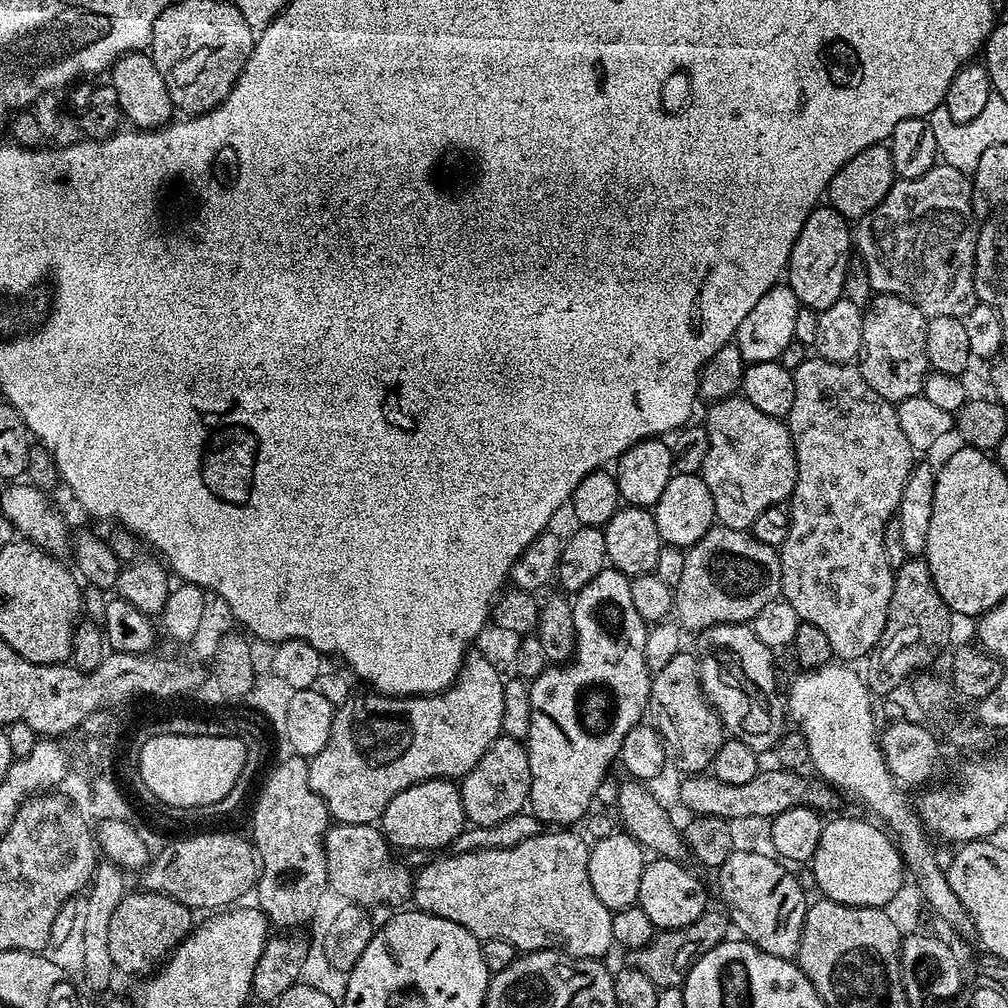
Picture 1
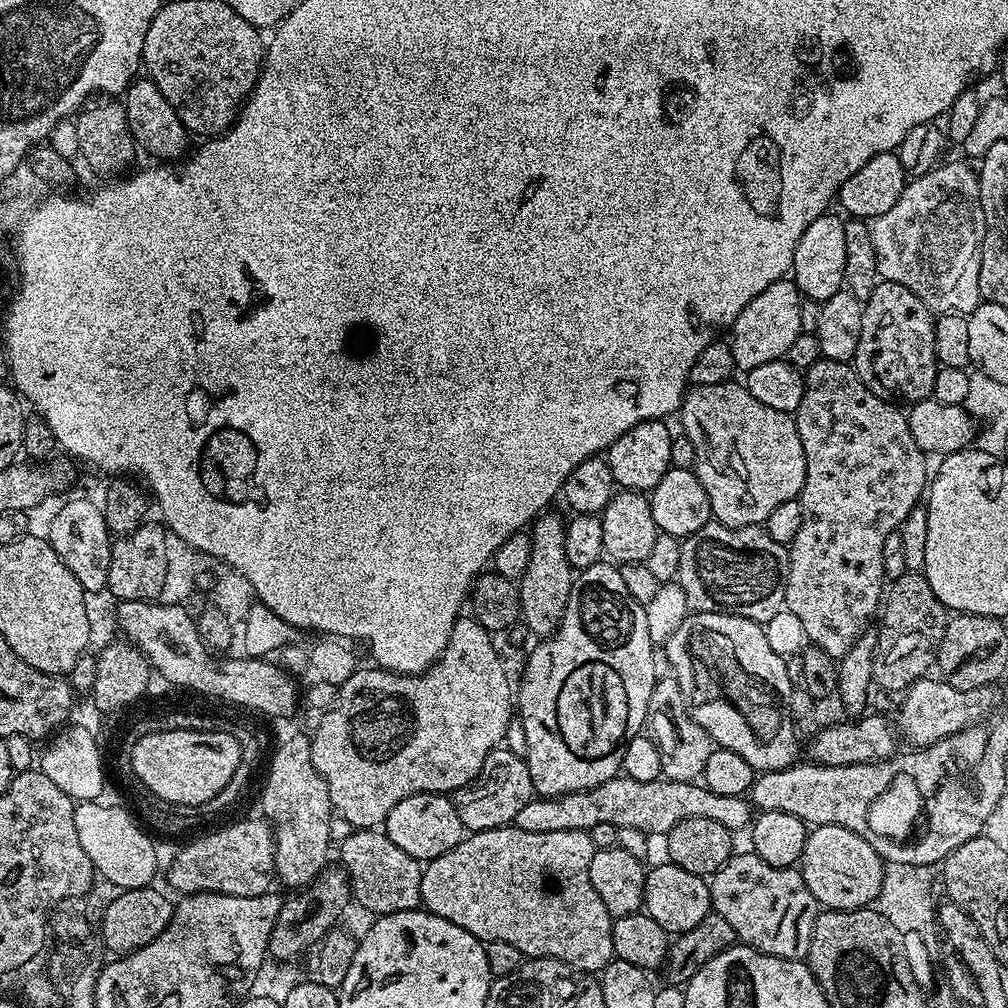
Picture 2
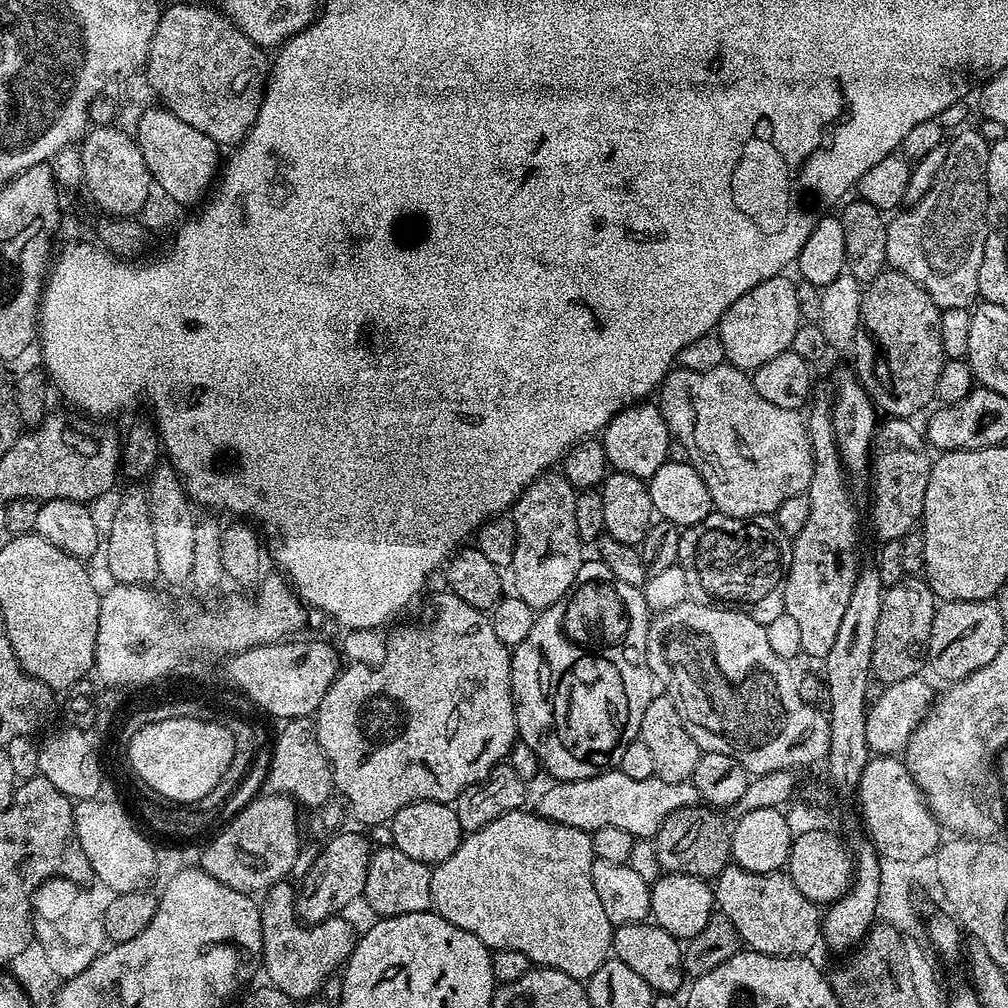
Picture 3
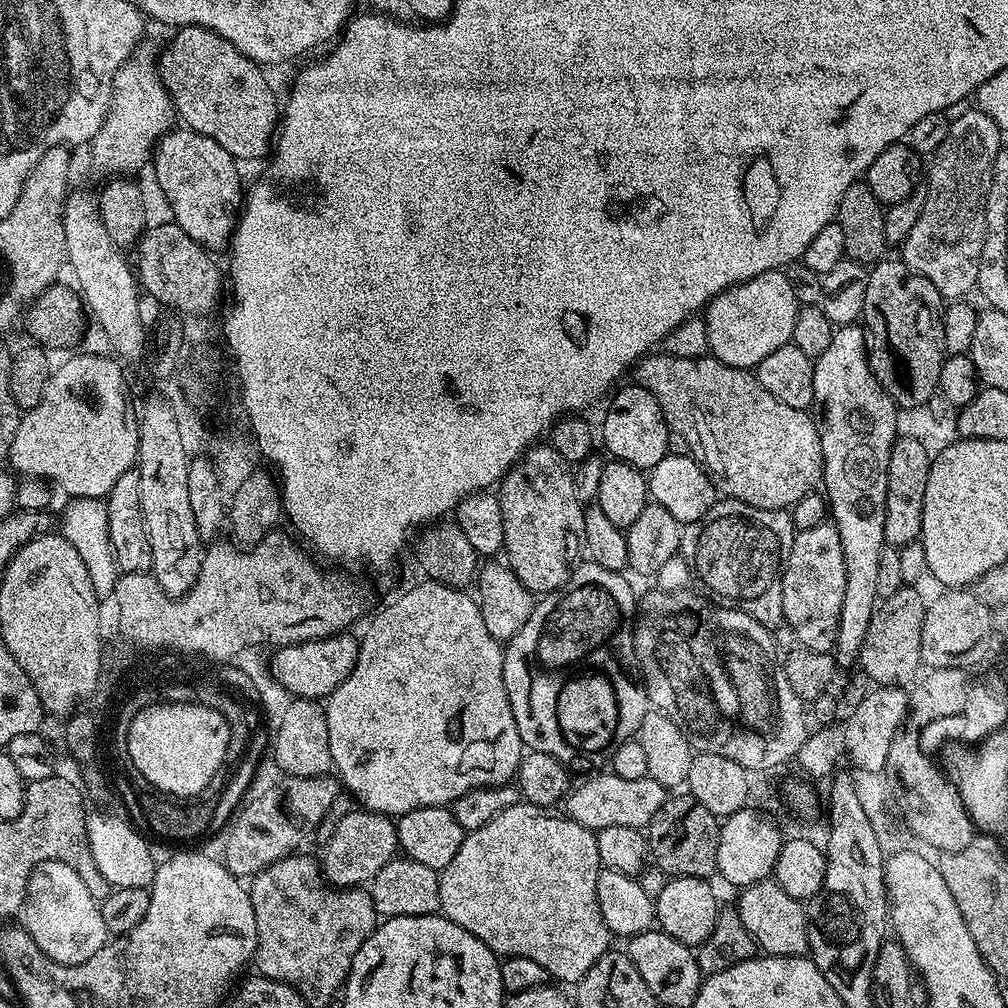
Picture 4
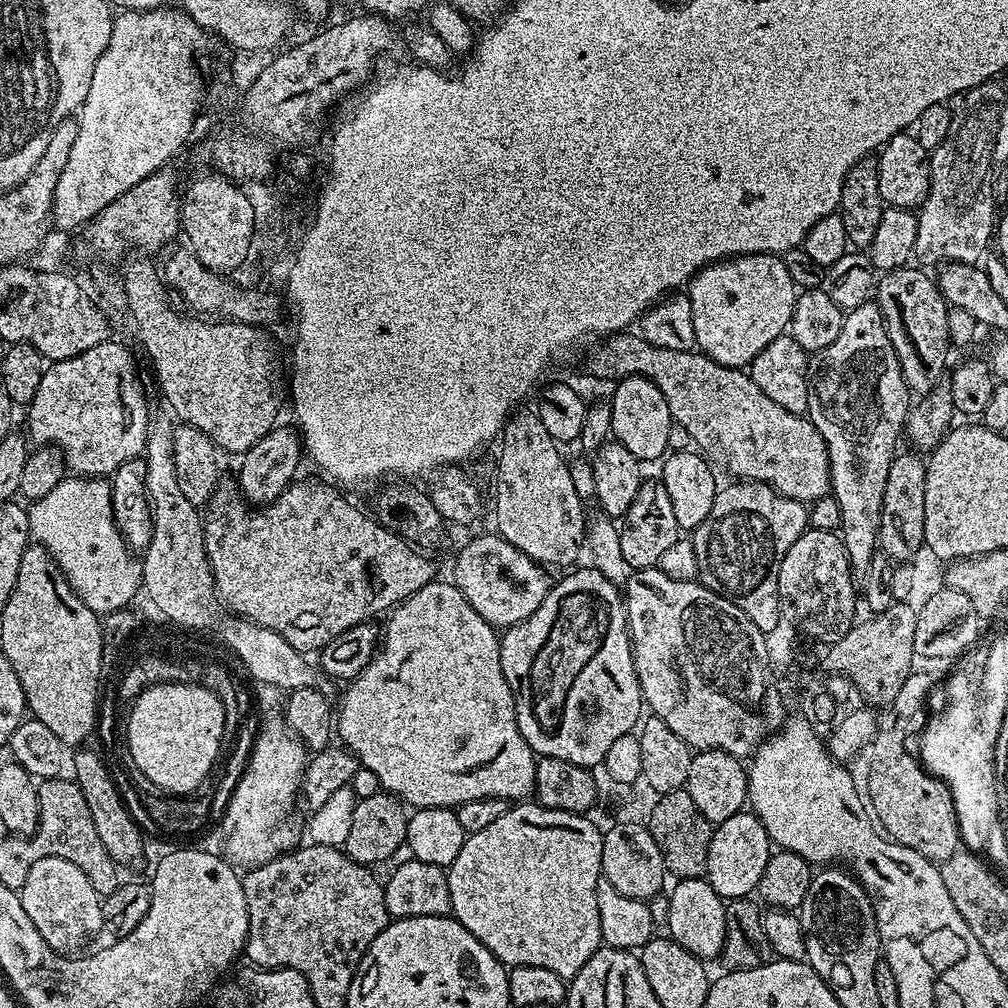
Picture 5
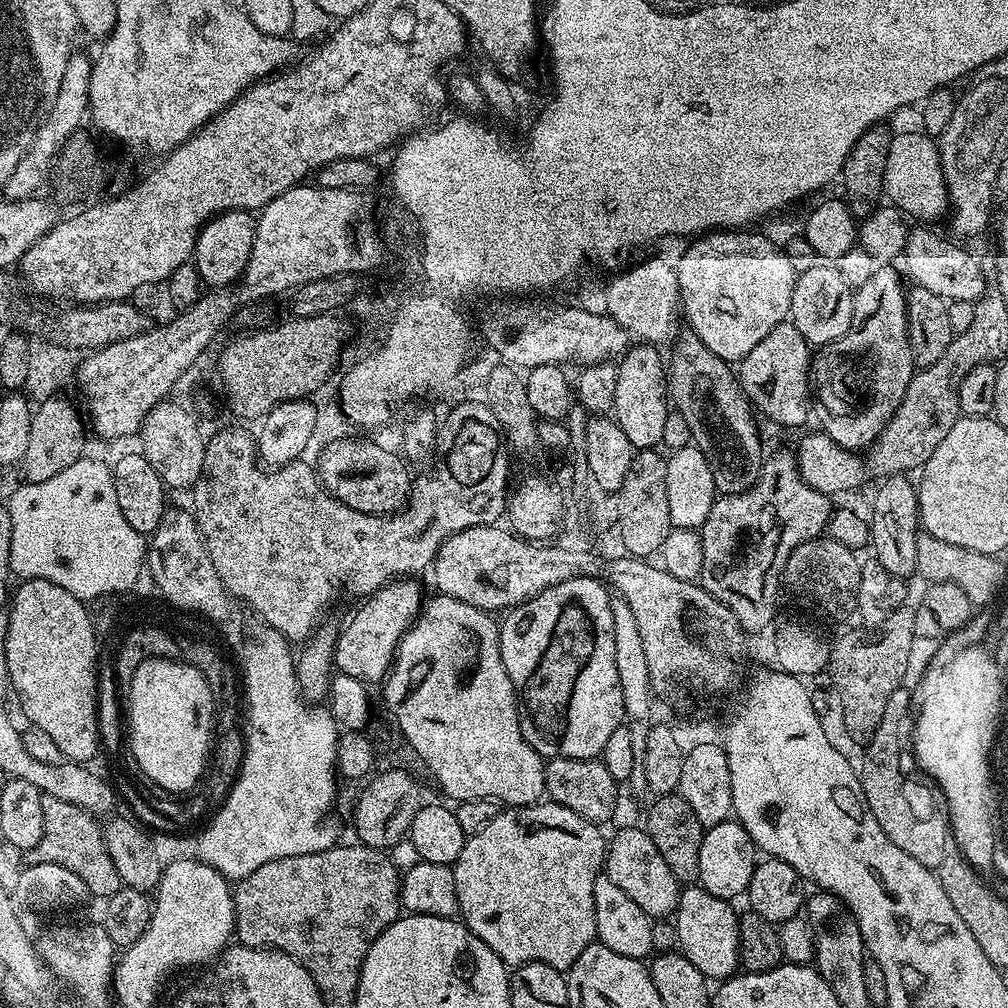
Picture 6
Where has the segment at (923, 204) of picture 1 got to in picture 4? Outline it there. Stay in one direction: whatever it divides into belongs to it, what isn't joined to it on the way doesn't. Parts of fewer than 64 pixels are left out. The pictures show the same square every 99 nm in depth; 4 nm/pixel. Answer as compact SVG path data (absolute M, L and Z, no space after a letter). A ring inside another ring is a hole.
M979 110L964 112L953 119L945 141L930 156L932 165L926 168L925 205L910 234L899 249L899 259L918 274L922 274L939 290L945 301L951 302L967 297L976 286L978 258L982 258L982 246L986 242L986 194L990 190L990 174L994 158L1002 147L1001 128Z

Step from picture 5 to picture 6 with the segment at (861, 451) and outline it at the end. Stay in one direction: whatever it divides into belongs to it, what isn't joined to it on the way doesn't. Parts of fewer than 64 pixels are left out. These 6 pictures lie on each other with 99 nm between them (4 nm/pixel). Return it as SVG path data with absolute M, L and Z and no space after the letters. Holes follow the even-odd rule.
M880 266L874 274L870 274L867 282L862 282L860 288L855 289L852 297L852 321L850 322L850 330L840 340L835 340L833 344L827 345L823 349L824 352L815 357L814 360L814 396L820 399L820 408L824 411L823 431L828 433L829 438L834 442L838 442L838 446L850 448L853 450L867 450L872 447L882 434L884 427L890 422L890 418L898 410L898 406L902 402L902 398L906 394L906 390L910 386L914 375L914 361L912 358L912 347L910 346L910 338L908 337L908 298L906 295L906 284L900 281L900 276L892 266Z

